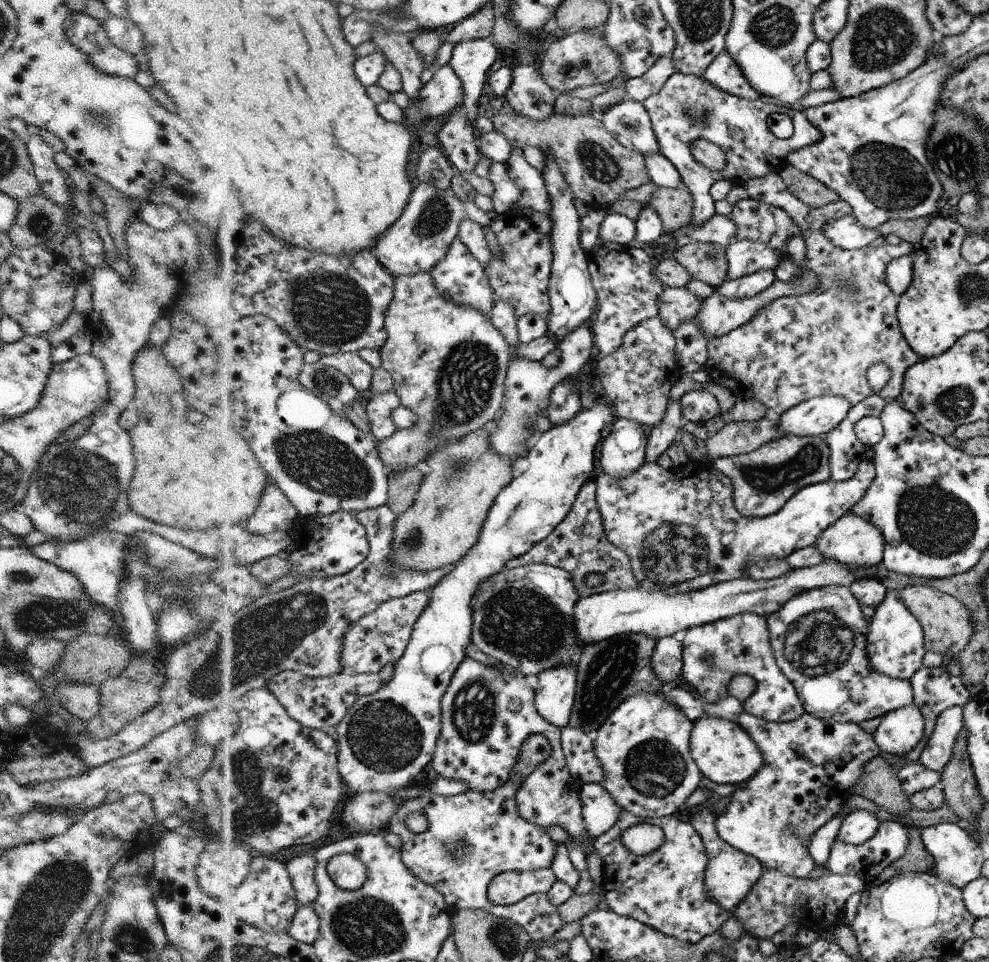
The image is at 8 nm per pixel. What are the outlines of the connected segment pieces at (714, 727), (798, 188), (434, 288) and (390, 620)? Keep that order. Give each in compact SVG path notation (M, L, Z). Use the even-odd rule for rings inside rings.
M704 716L693 721L692 746L690 752L698 768L705 773L707 783L725 790L753 779L765 766L765 756L756 741L741 725L734 721L714 716Z
M788 164L779 172L786 188L798 198L804 201L810 208L825 207L827 204L838 202L841 198L837 192L828 188L822 181L794 168Z
M421 272L414 276L398 276L397 292L387 315L386 328L389 342L381 350L383 366L392 372L396 381L395 390L404 406L418 414L418 424L410 430L399 429L392 438L379 443L389 476L404 472L406 468L425 465L440 448L466 440L466 436L482 431L493 424L500 414L505 396L505 379L508 378L510 363L514 358L524 356L528 360L541 361L549 352L556 350L556 342L548 335L541 336L528 344L510 346L505 336L492 323L489 316L478 312L472 306L456 304L440 292L433 272Z
M416 591L405 597L393 598L356 624L352 624L344 640L344 668L352 668L358 674L378 674L386 664L396 665L406 654L416 623L430 606L431 598L430 591Z

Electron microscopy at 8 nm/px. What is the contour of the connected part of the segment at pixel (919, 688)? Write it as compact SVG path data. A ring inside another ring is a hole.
M942 665L939 667L926 668L922 666L919 668L910 678L913 687L913 703L918 705L918 708L921 709L922 716L925 716L925 738L922 739L922 742L918 744L912 752L908 752L906 756L903 756L906 763L918 762L920 754L926 744L928 744L928 739L934 730L936 719L939 714L942 714L943 710L950 708L952 706L963 707L966 702L971 699L968 689L966 689L965 684L962 682L962 678L957 676L952 676L946 668Z

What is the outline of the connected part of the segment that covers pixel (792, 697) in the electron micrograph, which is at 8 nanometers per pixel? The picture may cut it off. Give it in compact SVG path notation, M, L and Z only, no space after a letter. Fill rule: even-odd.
M740 613L726 619L720 619L713 623L702 624L697 627L687 629L686 636L682 642L684 680L690 683L698 696L706 702L724 700L728 696L728 685L730 680L737 674L748 674L756 681L754 692L743 702L743 709L757 717L762 717L770 722L792 722L798 720L804 715L804 705L797 695L797 689L794 688L793 681L781 671L777 664L776 656L771 644L771 633L769 624L765 617L758 613Z

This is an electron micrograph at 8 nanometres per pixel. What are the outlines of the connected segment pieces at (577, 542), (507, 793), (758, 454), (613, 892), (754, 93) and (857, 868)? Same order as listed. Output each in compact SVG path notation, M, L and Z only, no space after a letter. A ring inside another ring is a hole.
M590 480L581 488L573 510L569 512L556 530L541 543L535 544L524 556L519 556L506 563L508 570L528 566L529 564L545 564L566 569L573 577L574 588L580 598L610 592L613 589L630 590L639 586L634 578L632 561L625 550L618 548L610 541L605 532L604 517L601 515L600 506L597 504L596 482ZM588 574L602 574L604 582L590 588L586 586L584 578Z
M534 734L522 744L518 764L500 788L492 791L470 789L466 794L451 797L426 790L424 796L418 796L418 800L410 800L400 808L388 829L402 839L402 858L408 868L418 878L436 886L456 912L482 910L512 920L525 928L534 941L554 936L565 924L549 897L534 893L512 906L502 906L489 899L488 888L492 886L493 879L504 871L542 870L553 866L558 843L550 839L546 827L536 828L534 823L521 816L517 808L520 784L530 772L534 772L536 766L550 757L550 752L552 746L548 740L542 734ZM422 810L429 827L424 833L416 833L410 830L406 820L411 814Z
M783 435L773 441L762 444L758 450L743 455L732 455L713 459L714 468L725 473L735 485L734 497L737 511L743 517L765 517L778 512L786 501L805 486L821 483L830 479L830 448L820 436Z
M622 810L618 822L595 838L593 844L603 861L602 902L616 914L635 918L655 931L690 944L720 931L731 917L709 894L705 882L709 864L705 842L689 822L674 816L645 819ZM640 823L658 825L664 832L664 844L646 856L636 856L621 843L621 835Z
M725 50L718 58L713 60L708 70L704 71L703 77L721 88L724 92L742 99L756 100L762 95L746 80L745 73L741 71L740 65Z
M884 820L878 827L877 834L864 844L846 844L846 842L840 842L840 840L836 839L828 856L826 869L828 872L837 875L856 875L861 877L867 885L873 884L876 876L882 870L886 870L894 860L898 860L906 852L908 842L910 842L908 839L908 828L905 828L898 821Z

